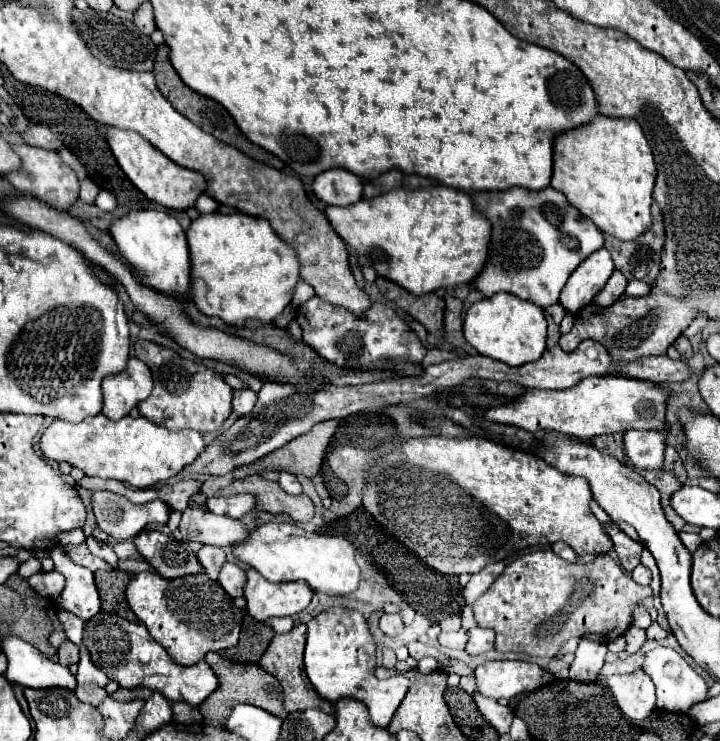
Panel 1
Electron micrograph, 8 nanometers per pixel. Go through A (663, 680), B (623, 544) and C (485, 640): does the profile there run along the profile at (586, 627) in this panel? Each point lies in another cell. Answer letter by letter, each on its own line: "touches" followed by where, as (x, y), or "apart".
A: apart
B: touches (622, 568)
C: touches (489, 628)

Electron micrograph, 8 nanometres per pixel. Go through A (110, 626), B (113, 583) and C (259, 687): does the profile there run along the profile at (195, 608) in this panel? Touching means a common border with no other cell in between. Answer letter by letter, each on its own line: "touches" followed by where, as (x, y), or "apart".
A: touches (165, 648)
B: touches (126, 598)
C: touches (210, 652)

